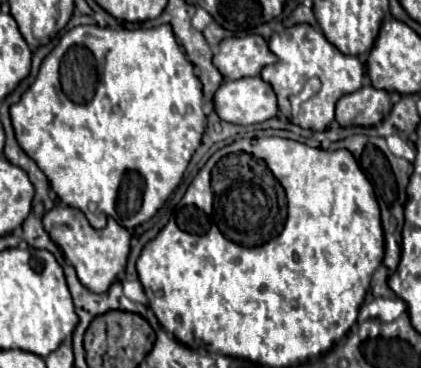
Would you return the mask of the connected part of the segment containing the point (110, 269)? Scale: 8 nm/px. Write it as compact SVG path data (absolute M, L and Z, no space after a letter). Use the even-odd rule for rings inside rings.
M58 204L50 212L46 212L42 220L44 228L50 232L52 240L64 250L64 256L70 260L80 282L84 282L88 290L102 294L124 272L126 258L130 252L130 232L124 226L120 226L114 218L108 218L108 224L96 230L88 224L82 210Z

